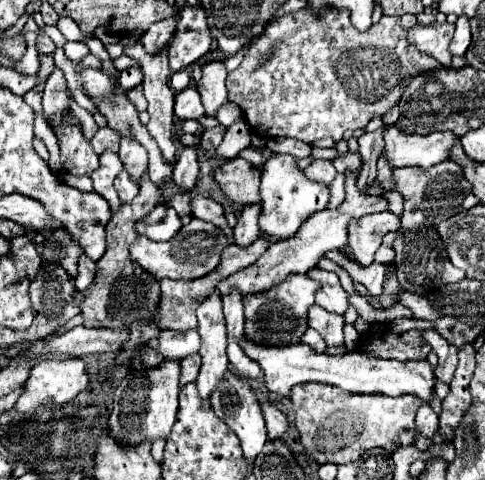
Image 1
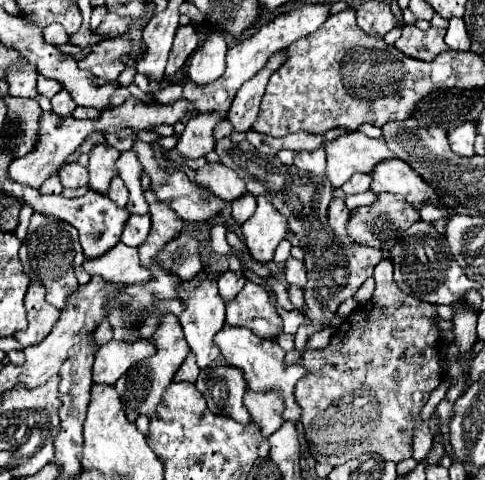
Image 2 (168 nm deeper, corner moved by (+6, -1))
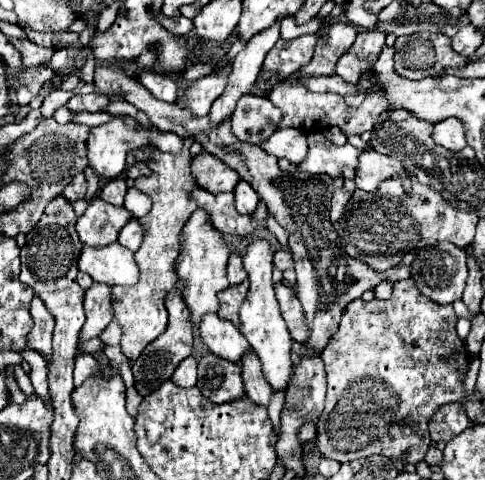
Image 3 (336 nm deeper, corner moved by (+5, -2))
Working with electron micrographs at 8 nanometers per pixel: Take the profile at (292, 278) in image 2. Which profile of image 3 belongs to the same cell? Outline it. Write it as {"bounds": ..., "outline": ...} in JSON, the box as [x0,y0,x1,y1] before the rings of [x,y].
{"bounds":[275,250,295,270],"outline":[[[277,250],[275,252],[275,266],[279,270],[289,270],[289,268],[295,268],[295,258],[289,250]]]}

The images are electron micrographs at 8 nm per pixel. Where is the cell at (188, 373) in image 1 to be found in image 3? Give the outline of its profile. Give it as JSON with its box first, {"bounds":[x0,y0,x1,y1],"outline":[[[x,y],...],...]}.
{"bounds":[171,356,197,386],"outline":[[[189,356],[189,358],[185,358],[179,366],[177,366],[177,370],[173,372],[173,376],[171,376],[171,380],[177,384],[177,386],[195,386],[195,382],[197,382],[197,360],[193,358],[193,356]]]}

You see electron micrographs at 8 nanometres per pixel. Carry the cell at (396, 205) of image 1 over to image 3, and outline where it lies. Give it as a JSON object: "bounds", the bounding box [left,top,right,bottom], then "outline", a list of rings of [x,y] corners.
{"bounds":[411,242,467,304],"outline":[[[437,242],[429,248],[417,250],[415,260],[411,262],[411,280],[419,288],[421,294],[431,298],[437,304],[453,304],[461,298],[467,282],[467,262],[465,262],[465,250],[449,244],[449,242]]]}

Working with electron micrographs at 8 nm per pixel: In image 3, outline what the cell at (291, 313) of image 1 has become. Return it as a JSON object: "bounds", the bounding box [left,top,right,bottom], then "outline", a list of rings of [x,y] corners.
{"bounds":[219,282,249,328],"outline":[[[241,282],[239,286],[229,286],[227,290],[219,292],[219,300],[221,300],[221,312],[219,316],[223,320],[229,320],[233,322],[237,328],[241,326],[241,320],[239,320],[239,308],[247,296],[247,290],[249,290],[249,282]]]}

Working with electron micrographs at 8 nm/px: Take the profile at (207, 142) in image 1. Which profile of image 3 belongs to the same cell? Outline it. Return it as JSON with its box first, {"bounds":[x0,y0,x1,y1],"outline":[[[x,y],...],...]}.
{"bounds":[231,94,281,146],"outline":[[[247,94],[237,102],[231,116],[231,132],[243,142],[261,146],[275,132],[279,118],[281,110],[267,98]]]}

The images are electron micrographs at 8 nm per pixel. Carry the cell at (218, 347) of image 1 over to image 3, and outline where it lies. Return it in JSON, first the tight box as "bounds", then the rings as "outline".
{"bounds":[177,210,229,340],"outline":[[[195,210],[189,222],[181,232],[181,252],[177,258],[177,276],[183,282],[181,296],[191,312],[191,322],[199,340],[199,324],[205,314],[219,312],[217,292],[229,286],[227,282],[227,260],[229,260],[229,246],[225,244],[223,236],[209,224],[209,216],[201,210]]]}

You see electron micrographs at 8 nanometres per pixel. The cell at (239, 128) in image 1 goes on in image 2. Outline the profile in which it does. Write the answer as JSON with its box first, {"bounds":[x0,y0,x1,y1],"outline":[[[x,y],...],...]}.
{"bounds":[228,51,288,131],"outline":[[[278,51],[276,55],[272,55],[272,59],[268,59],[268,63],[262,67],[262,71],[258,71],[252,79],[248,79],[240,87],[240,91],[236,93],[236,99],[232,101],[230,113],[228,113],[228,121],[234,125],[234,131],[252,129],[252,123],[256,121],[268,79],[276,69],[282,67],[282,63],[286,63],[286,59],[288,59],[286,51]]]}

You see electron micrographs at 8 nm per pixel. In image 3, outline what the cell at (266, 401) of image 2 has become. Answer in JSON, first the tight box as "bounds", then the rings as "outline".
{"bounds":[241,354,273,408],"outline":[[[257,354],[245,356],[245,360],[241,360],[241,378],[243,378],[243,384],[245,384],[247,396],[255,404],[267,408],[269,400],[273,396],[273,388],[271,388],[271,384],[263,376],[261,362],[259,362]]]}

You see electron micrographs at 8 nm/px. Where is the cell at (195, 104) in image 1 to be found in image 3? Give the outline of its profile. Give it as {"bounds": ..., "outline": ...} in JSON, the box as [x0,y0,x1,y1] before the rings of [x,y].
{"bounds":[139,70,179,102],"outline":[[[141,70],[139,72],[139,80],[157,100],[175,102],[179,88],[177,88],[177,84],[169,76],[157,74],[157,72],[149,72],[149,70]]]}

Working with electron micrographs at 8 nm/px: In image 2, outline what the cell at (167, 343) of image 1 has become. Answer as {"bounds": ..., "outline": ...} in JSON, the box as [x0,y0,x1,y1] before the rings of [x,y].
{"bounds":[92,341,156,385],"outline":[[[110,341],[106,345],[102,345],[96,351],[96,361],[94,361],[94,369],[92,369],[92,381],[94,383],[106,383],[112,385],[120,379],[120,375],[124,375],[134,363],[138,363],[140,359],[146,359],[150,355],[154,355],[156,349],[152,343],[148,341],[136,341],[136,343],[118,343],[118,341]]]}

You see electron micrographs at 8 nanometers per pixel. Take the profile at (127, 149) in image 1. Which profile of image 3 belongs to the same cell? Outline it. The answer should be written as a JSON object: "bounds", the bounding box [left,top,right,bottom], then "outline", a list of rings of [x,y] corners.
{"bounds":[125,188,151,218],"outline":[[[129,188],[129,192],[125,194],[125,208],[135,218],[143,218],[151,210],[151,198],[145,196],[143,192],[139,192],[137,188]]]}

